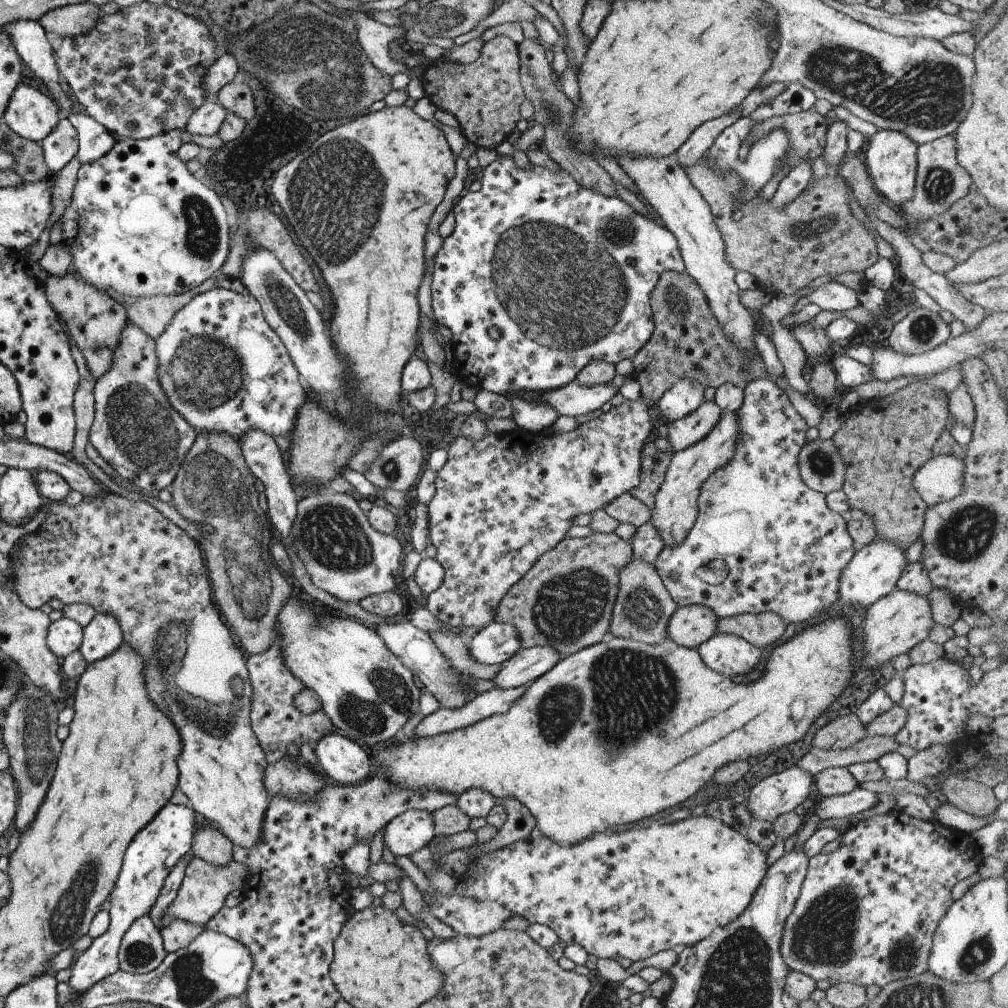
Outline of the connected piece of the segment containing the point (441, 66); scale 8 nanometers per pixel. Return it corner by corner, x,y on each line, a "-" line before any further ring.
496,36
483,44
480,57
471,64
434,60
424,67
425,97
458,120
463,136
476,147
494,149
508,140
522,119
520,105
526,100
521,84
519,46
506,36

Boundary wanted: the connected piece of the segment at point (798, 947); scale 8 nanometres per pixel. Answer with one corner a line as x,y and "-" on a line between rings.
898,810
884,815
875,815
856,824
846,833
841,834
842,843
836,852
832,854
815,855
809,859
809,866
804,883
801,887
801,894
785,923
783,938
779,949
787,968
806,974
814,981
830,980
833,984
838,982
853,982
861,986
878,985
879,987
887,986
889,983
899,979
916,977
923,974
929,969
928,960
931,956
933,946
933,935
940,920
946,915
946,912
953,904
951,892
953,886
972,876
979,871
983,857
980,854
978,846
975,844
972,836
967,833
947,828
936,821
924,821
911,818
904,812

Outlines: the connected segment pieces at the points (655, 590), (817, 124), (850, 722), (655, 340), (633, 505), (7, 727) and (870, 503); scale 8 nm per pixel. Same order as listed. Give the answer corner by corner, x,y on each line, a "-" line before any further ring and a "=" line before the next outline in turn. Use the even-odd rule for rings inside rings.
634,557
619,571
619,590
613,607
609,635
648,645
662,643
667,639
667,625
672,611
677,608
655,566
=
814,108
810,111
800,112
799,114
777,115
760,123
755,122
743,144
743,154
749,150
753,142
760,140
770,134
773,130
780,128
786,131
790,139
788,152
786,152
784,157
781,159
781,163
779,164
780,168
788,166
792,170
798,166
798,164
801,164
805,159
809,159
813,162
819,155
823,155
827,144
829,126
826,124
825,116
818,114
=
853,712
820,728
812,740
812,745
817,749
846,749
865,737
865,725
858,719
856,712
=
665,271
651,295
655,328
648,343
632,358
634,369
648,372
656,380
638,380
641,396
657,402
679,379
697,381
702,387
717,388
726,383
743,386
747,381
767,378
760,354
746,359
723,334
699,285
686,273
=
629,493
618,496
605,506
605,512
619,524
629,523
638,528
651,521
652,512
=
28,682
23,685
18,697
10,704
2,718
3,742
10,757
8,772
15,781
18,796
13,824
20,833
25,832
30,824
33,824
50,787
61,754
62,742
56,736
59,712
55,703
56,701
47,693
=
925,381
911,383
876,404
858,404
857,408
846,412
842,427
833,435
833,446
846,466
841,491
848,498
850,510
860,509
871,517
876,540
889,541
897,548
908,549
920,537
928,507
911,483
914,474
934,456
936,440
952,421
947,400
948,394
944,390
938,390

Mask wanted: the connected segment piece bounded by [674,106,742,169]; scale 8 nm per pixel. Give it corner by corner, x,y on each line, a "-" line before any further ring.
738,106
730,115
704,122
699,128
696,128
674,155
679,166
682,169
694,167
709,151
713,141
740,117
742,116

